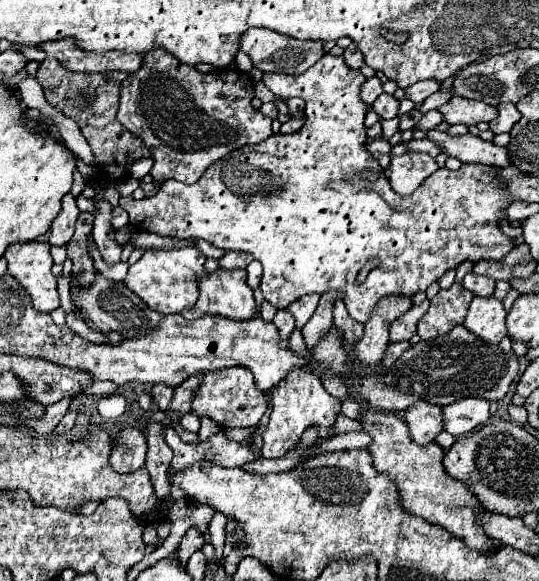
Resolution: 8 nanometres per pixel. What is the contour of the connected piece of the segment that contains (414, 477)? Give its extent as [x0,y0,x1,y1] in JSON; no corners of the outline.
[360,409,500,555]

